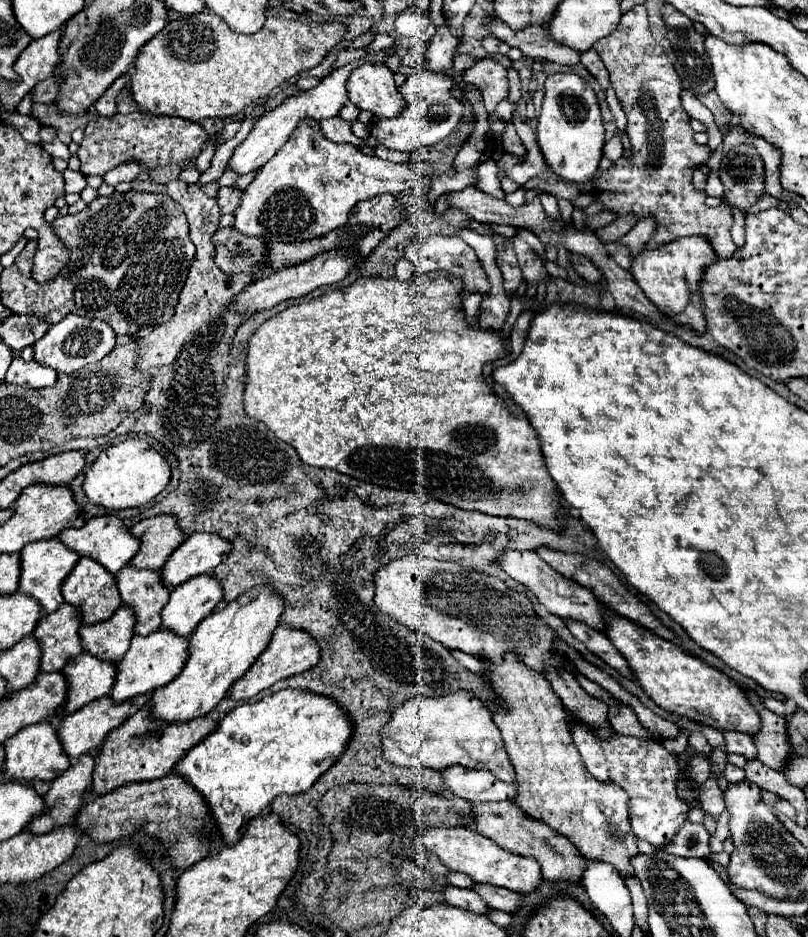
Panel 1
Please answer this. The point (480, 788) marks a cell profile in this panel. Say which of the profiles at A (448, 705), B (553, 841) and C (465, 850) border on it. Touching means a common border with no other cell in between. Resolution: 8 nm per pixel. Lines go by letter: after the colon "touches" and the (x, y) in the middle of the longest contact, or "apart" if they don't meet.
A: touches (479, 769)
B: touches (493, 801)
C: apart

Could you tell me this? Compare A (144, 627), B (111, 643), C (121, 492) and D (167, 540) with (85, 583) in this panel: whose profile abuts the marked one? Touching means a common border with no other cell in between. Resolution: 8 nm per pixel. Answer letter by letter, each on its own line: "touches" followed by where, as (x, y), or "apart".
A: touches (118, 590)
B: touches (102, 621)
C: apart
D: apart

